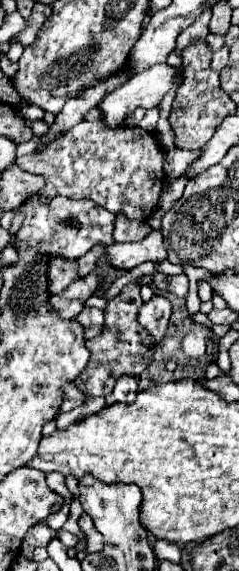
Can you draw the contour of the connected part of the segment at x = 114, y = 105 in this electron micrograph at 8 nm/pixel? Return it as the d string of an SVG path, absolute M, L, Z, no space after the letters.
M168 64L152 66L150 70L134 74L128 82L124 82L120 88L110 92L100 104L100 116L102 122L110 128L122 126L122 120L132 114L138 106L142 108L154 108L162 102L162 96L172 88L180 86L182 78L180 72L176 72Z

